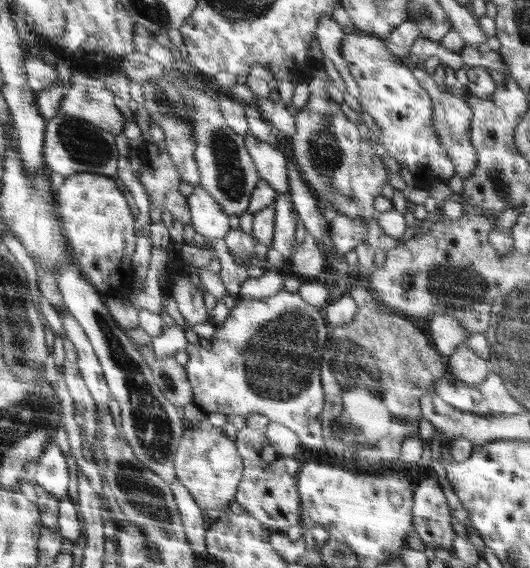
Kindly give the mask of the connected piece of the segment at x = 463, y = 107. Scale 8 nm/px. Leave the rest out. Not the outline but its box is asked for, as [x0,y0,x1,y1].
[413,67,477,179]

